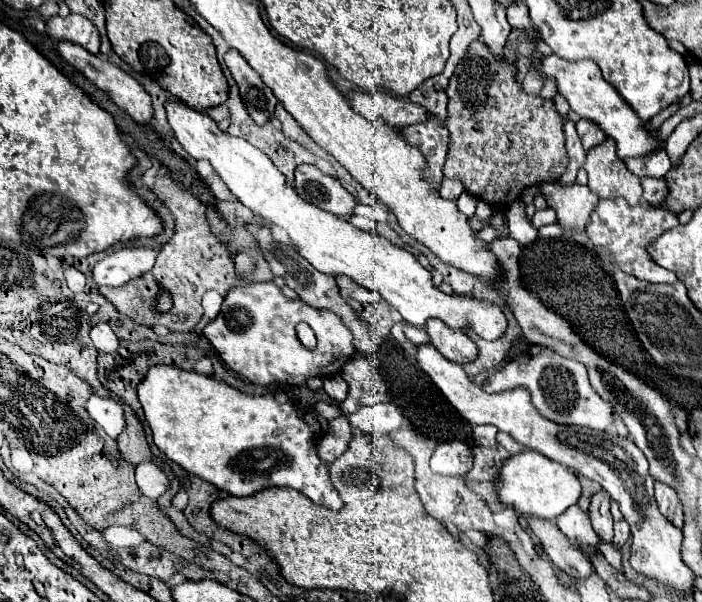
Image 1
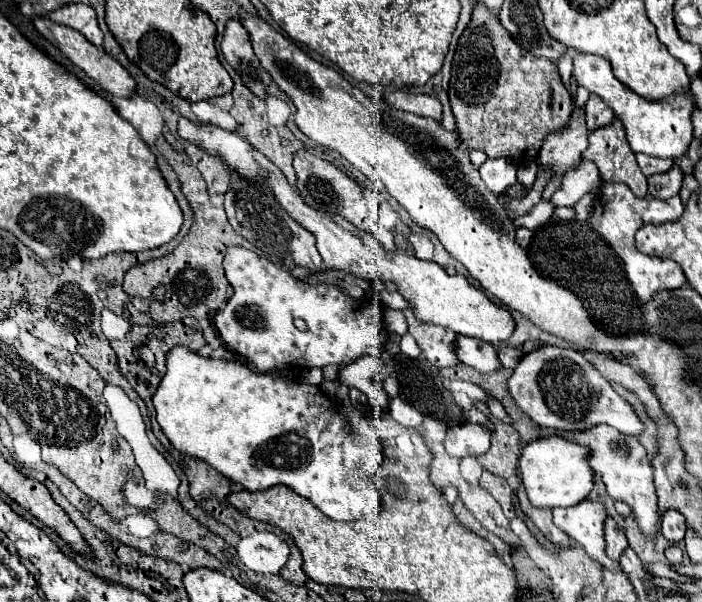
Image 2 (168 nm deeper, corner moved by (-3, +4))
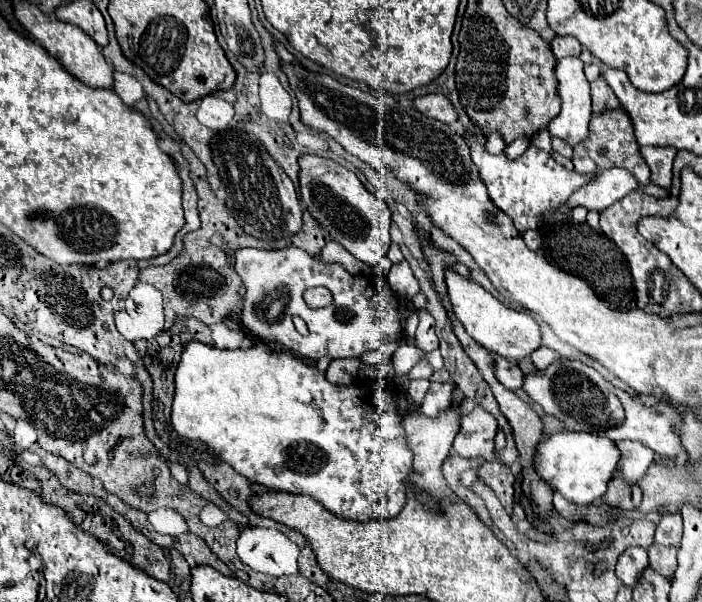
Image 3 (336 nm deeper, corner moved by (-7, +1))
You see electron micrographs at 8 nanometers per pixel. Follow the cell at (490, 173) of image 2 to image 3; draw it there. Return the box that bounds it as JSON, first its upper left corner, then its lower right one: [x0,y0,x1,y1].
[505,136,531,158]

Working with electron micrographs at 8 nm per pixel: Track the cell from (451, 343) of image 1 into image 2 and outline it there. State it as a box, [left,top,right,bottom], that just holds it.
[455,335,501,373]

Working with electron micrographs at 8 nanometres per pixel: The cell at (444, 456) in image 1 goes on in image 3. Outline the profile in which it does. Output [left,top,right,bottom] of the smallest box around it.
[453,406,497,460]

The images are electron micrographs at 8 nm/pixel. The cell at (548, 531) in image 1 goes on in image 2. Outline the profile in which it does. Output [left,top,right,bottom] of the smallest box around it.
[517,485,571,549]

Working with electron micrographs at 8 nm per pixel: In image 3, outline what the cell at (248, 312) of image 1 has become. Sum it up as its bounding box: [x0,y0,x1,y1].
[235,246,401,360]

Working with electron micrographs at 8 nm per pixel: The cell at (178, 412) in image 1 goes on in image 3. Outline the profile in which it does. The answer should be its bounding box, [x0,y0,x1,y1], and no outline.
[171,342,413,522]

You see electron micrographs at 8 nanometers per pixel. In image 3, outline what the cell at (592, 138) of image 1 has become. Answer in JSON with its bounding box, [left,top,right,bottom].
[591,76,619,114]

